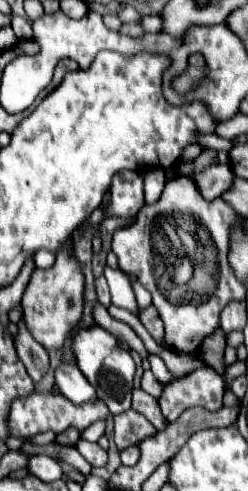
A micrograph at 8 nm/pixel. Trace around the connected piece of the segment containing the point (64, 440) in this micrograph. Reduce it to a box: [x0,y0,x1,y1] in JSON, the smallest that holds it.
[56,428,80,445]

